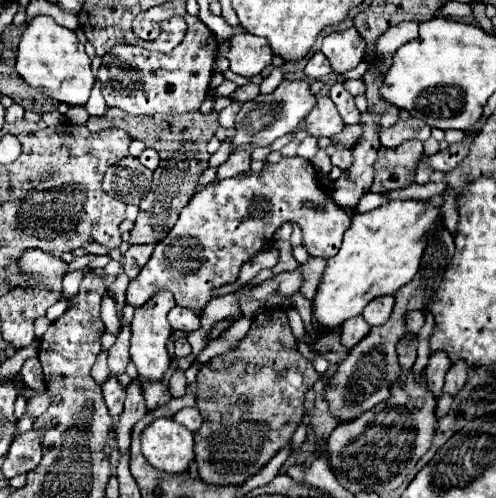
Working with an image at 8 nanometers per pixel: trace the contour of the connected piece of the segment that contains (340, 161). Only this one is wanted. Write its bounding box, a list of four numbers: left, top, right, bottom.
[332,149,352,169]

